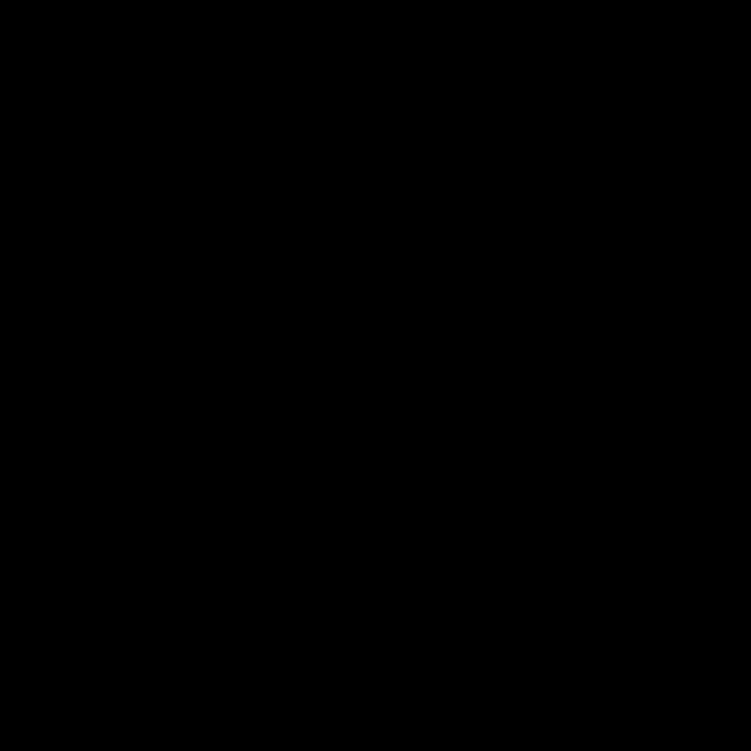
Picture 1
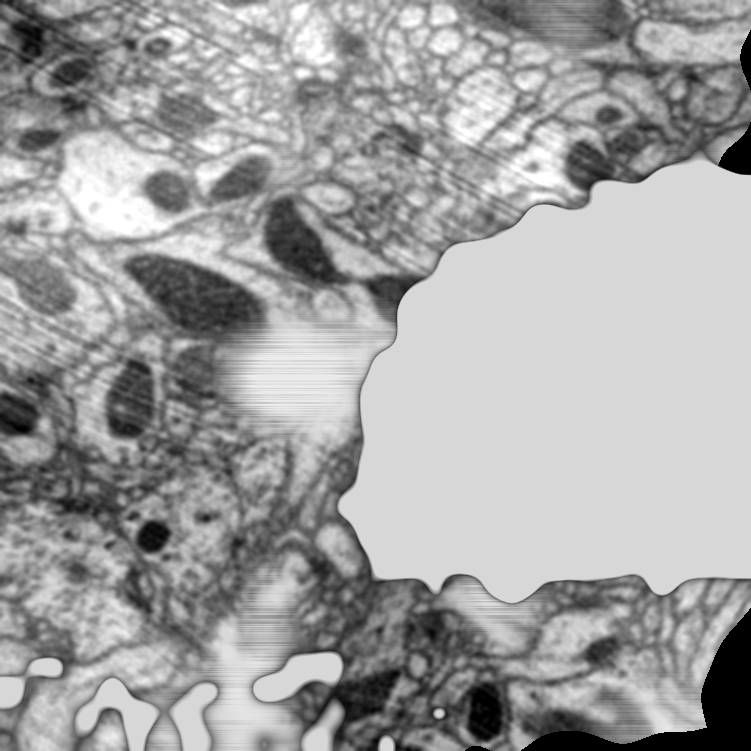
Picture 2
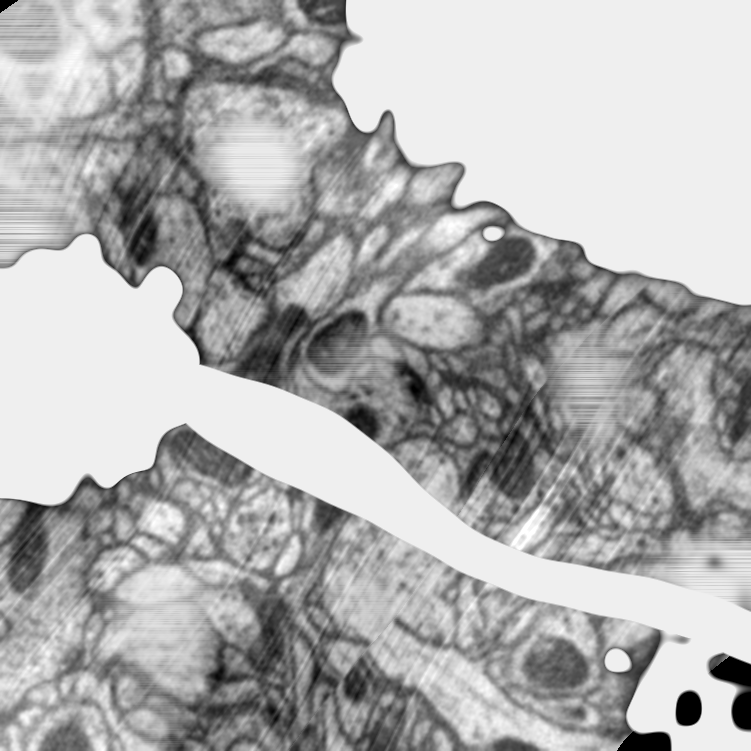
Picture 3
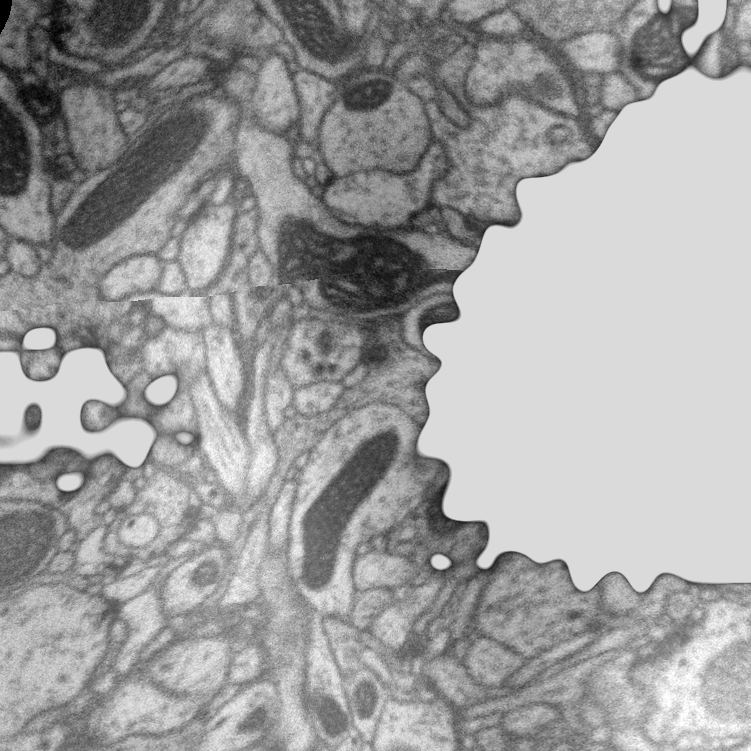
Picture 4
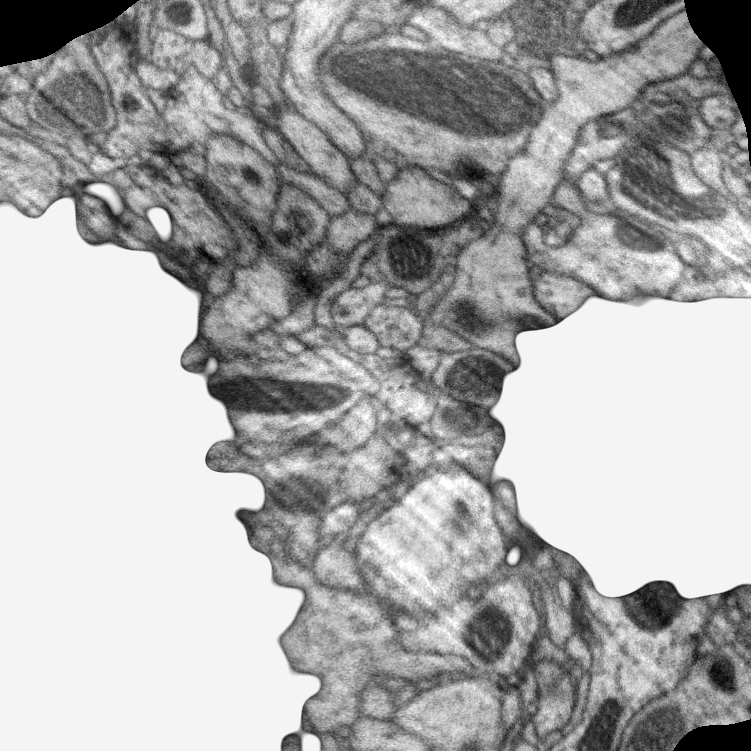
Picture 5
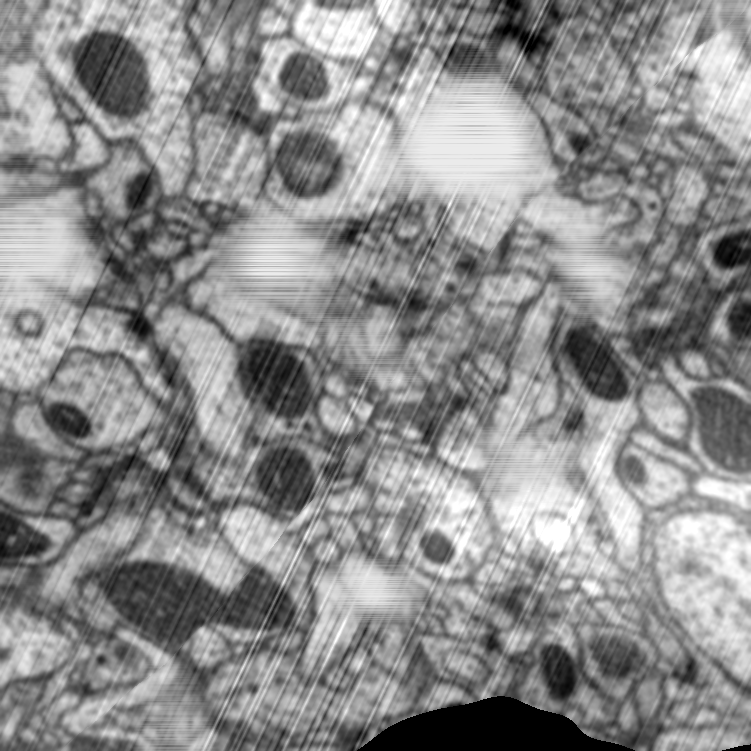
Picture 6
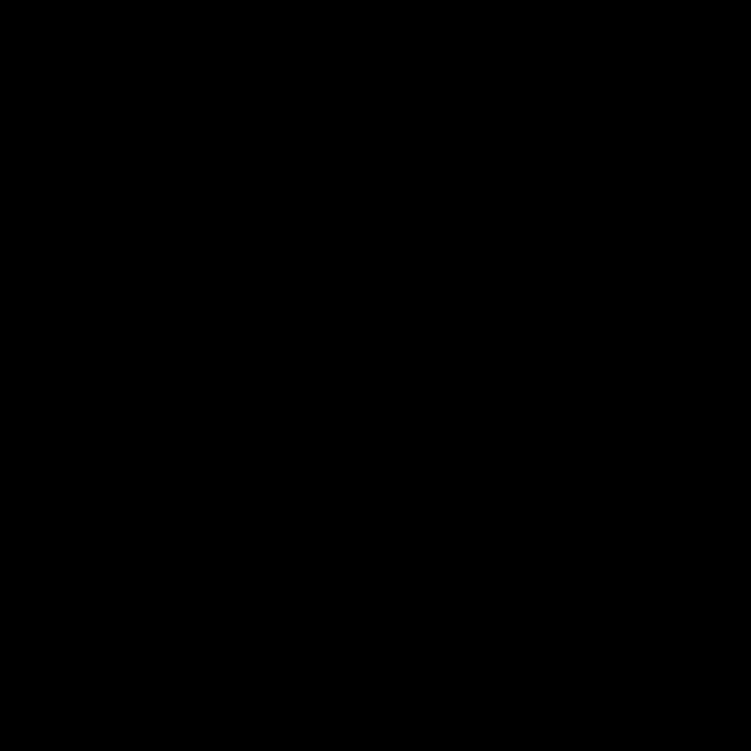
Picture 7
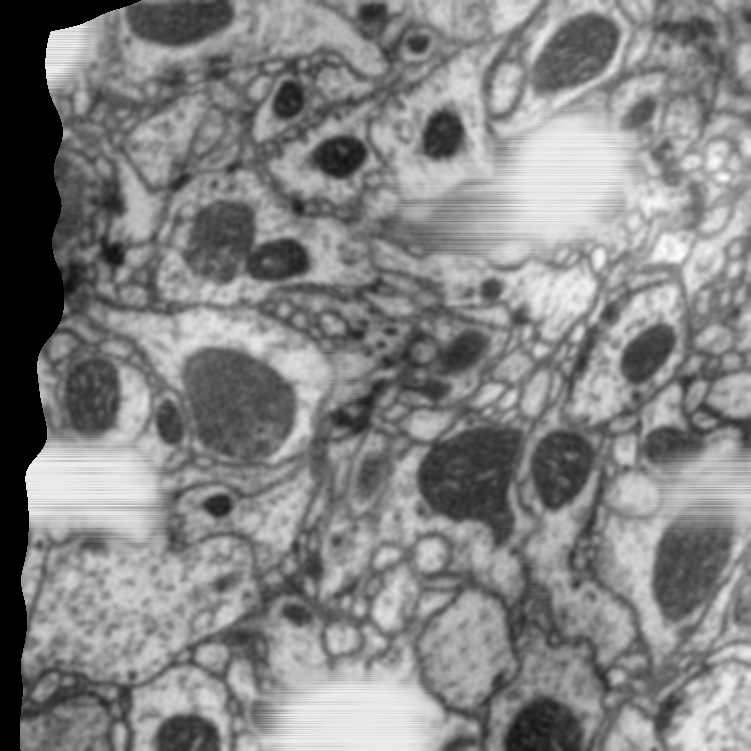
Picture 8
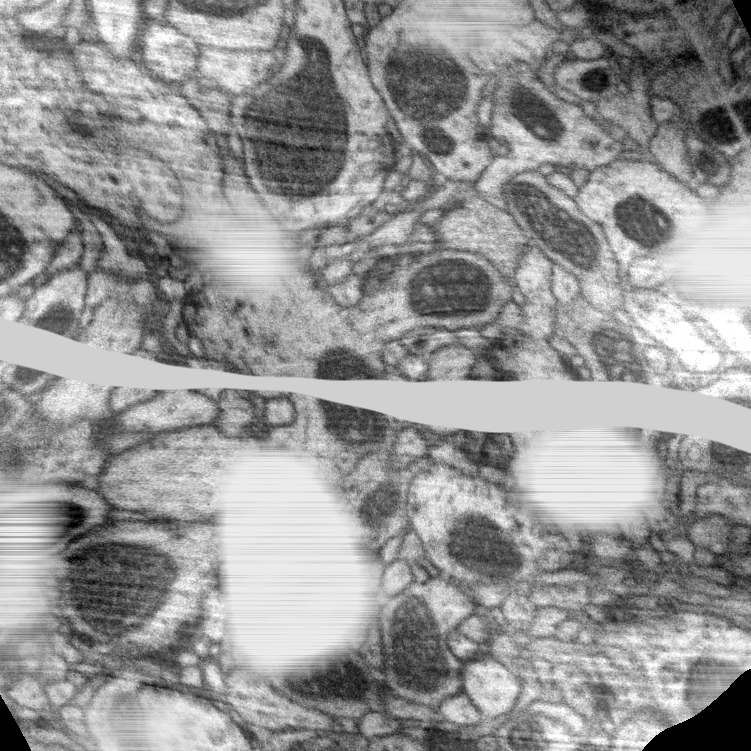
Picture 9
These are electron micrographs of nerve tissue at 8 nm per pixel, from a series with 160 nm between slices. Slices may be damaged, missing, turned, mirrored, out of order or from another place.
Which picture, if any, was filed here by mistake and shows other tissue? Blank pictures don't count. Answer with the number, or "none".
2

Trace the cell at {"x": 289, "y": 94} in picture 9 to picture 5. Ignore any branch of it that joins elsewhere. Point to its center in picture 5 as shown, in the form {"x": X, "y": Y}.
{"x": 440, "y": 532}

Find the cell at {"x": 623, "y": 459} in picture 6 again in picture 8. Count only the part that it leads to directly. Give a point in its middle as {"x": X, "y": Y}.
{"x": 637, "y": 107}

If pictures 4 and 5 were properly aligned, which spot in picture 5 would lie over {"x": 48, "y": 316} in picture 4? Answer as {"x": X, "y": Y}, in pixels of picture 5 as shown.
{"x": 232, "y": 36}

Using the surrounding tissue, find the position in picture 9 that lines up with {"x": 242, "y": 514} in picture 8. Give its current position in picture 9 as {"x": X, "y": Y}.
{"x": 203, "y": 189}

